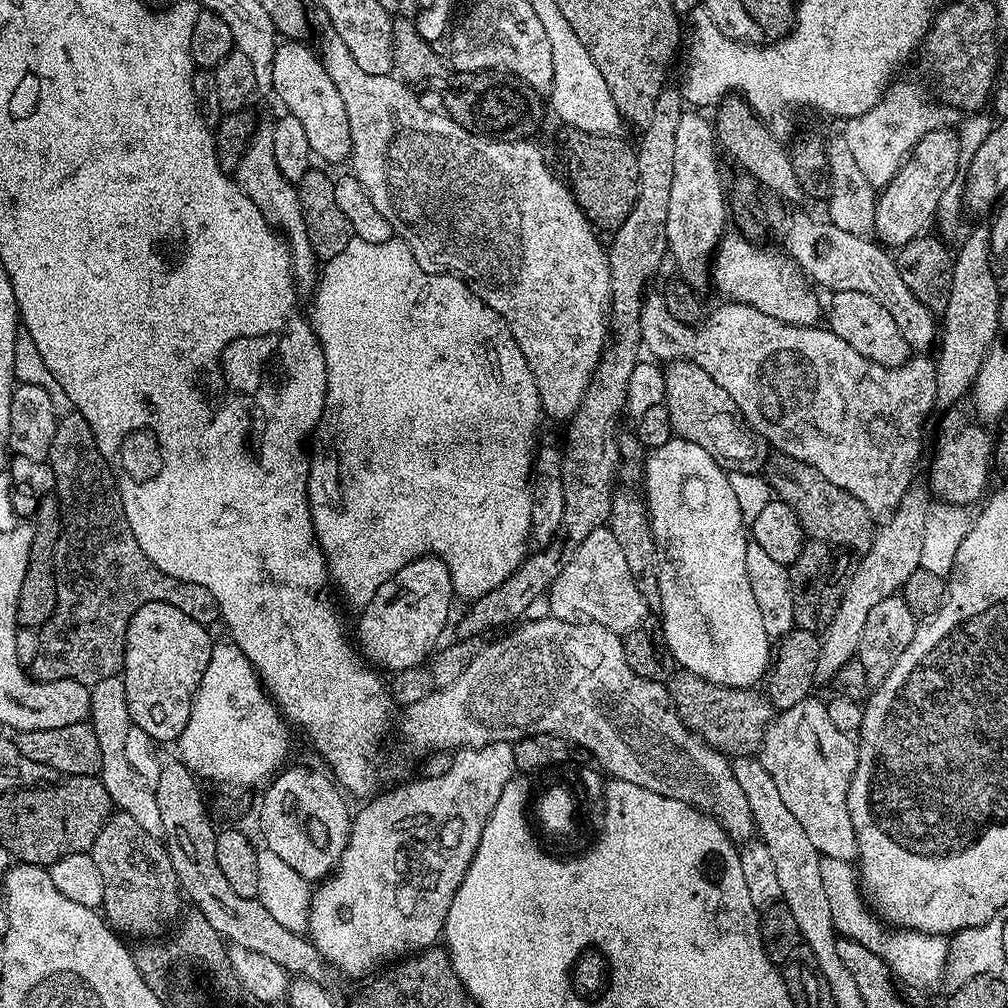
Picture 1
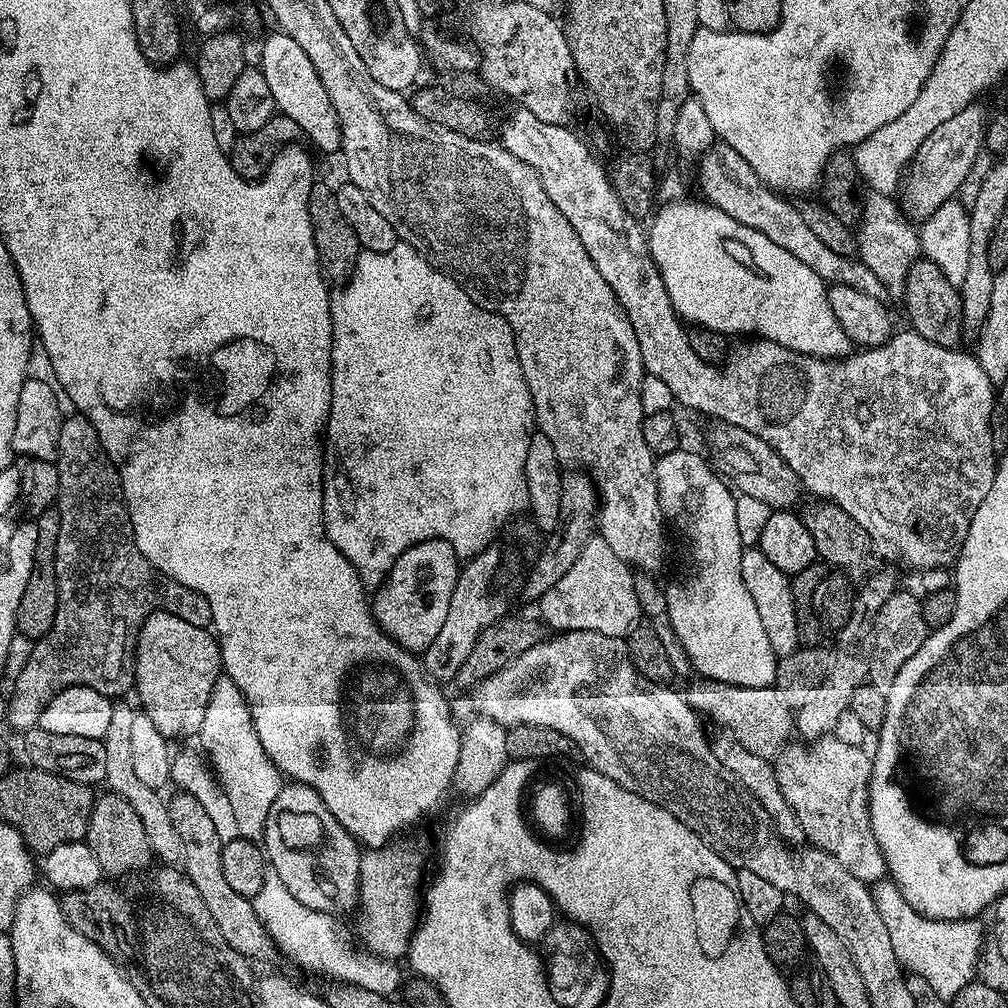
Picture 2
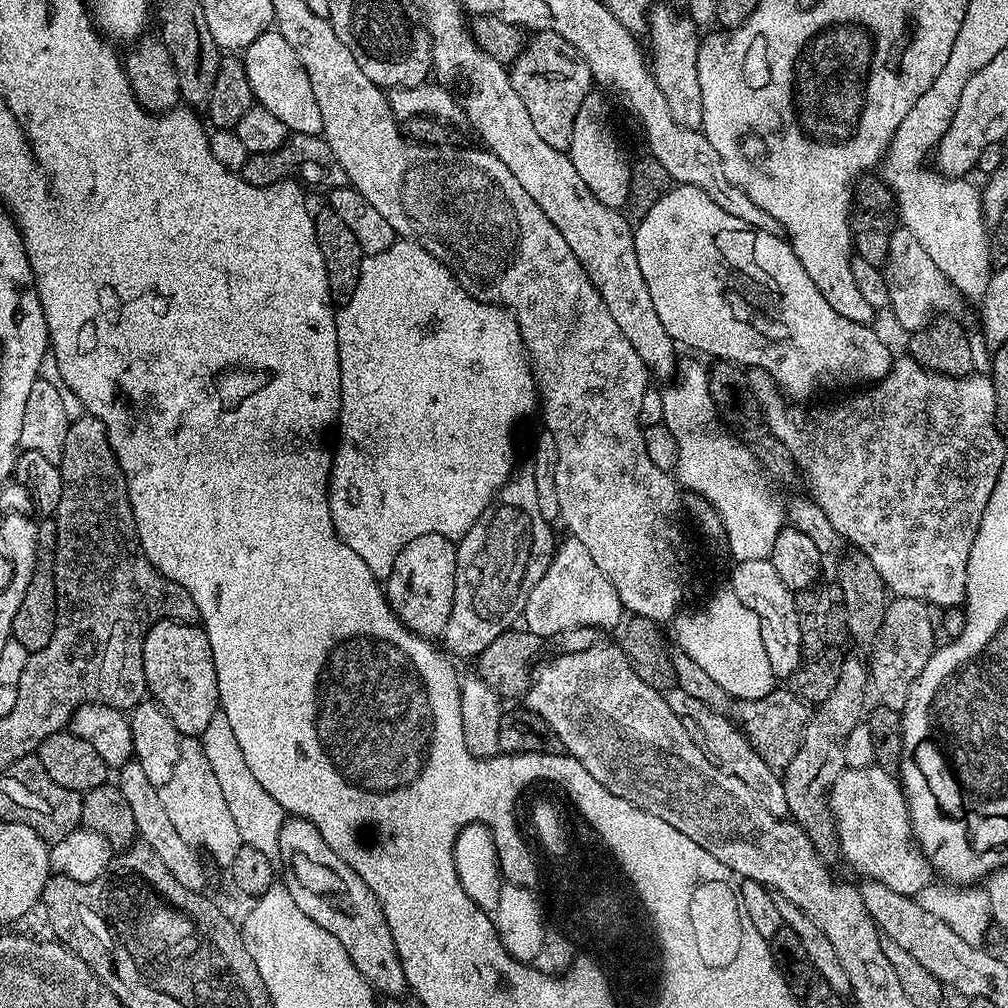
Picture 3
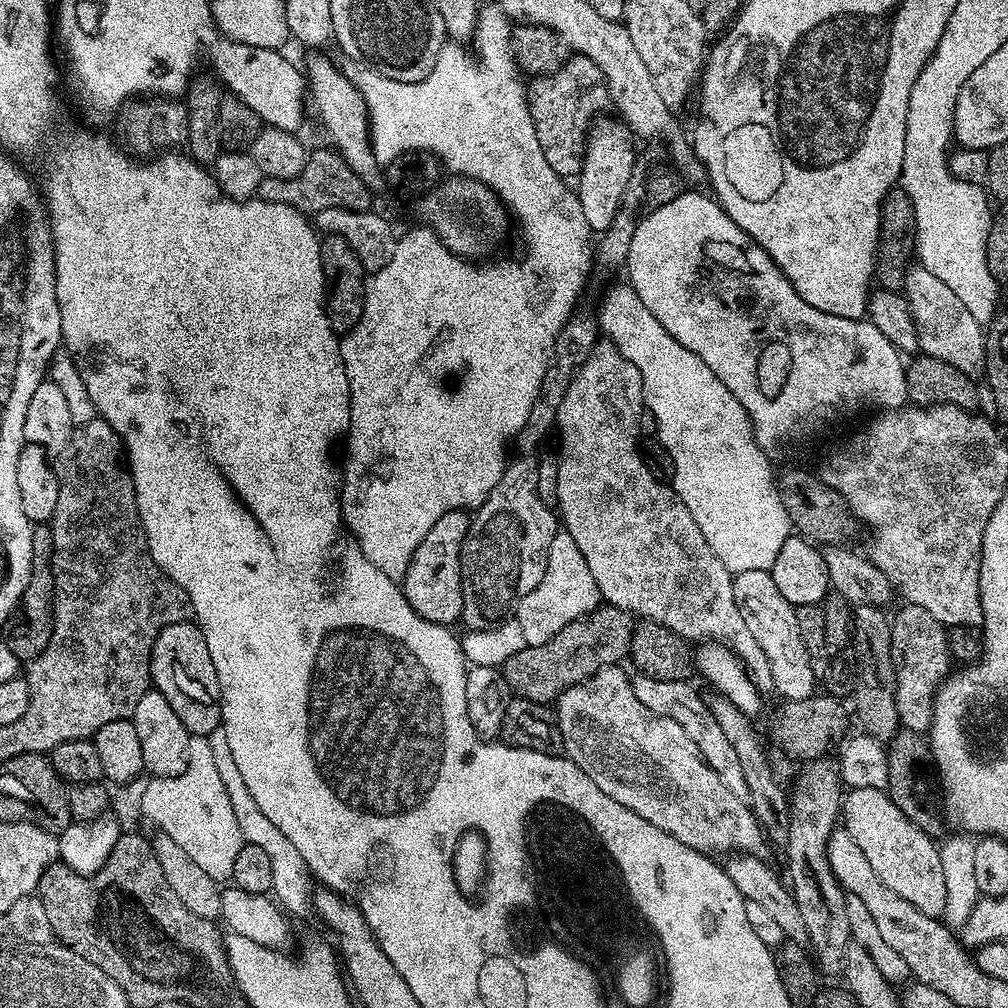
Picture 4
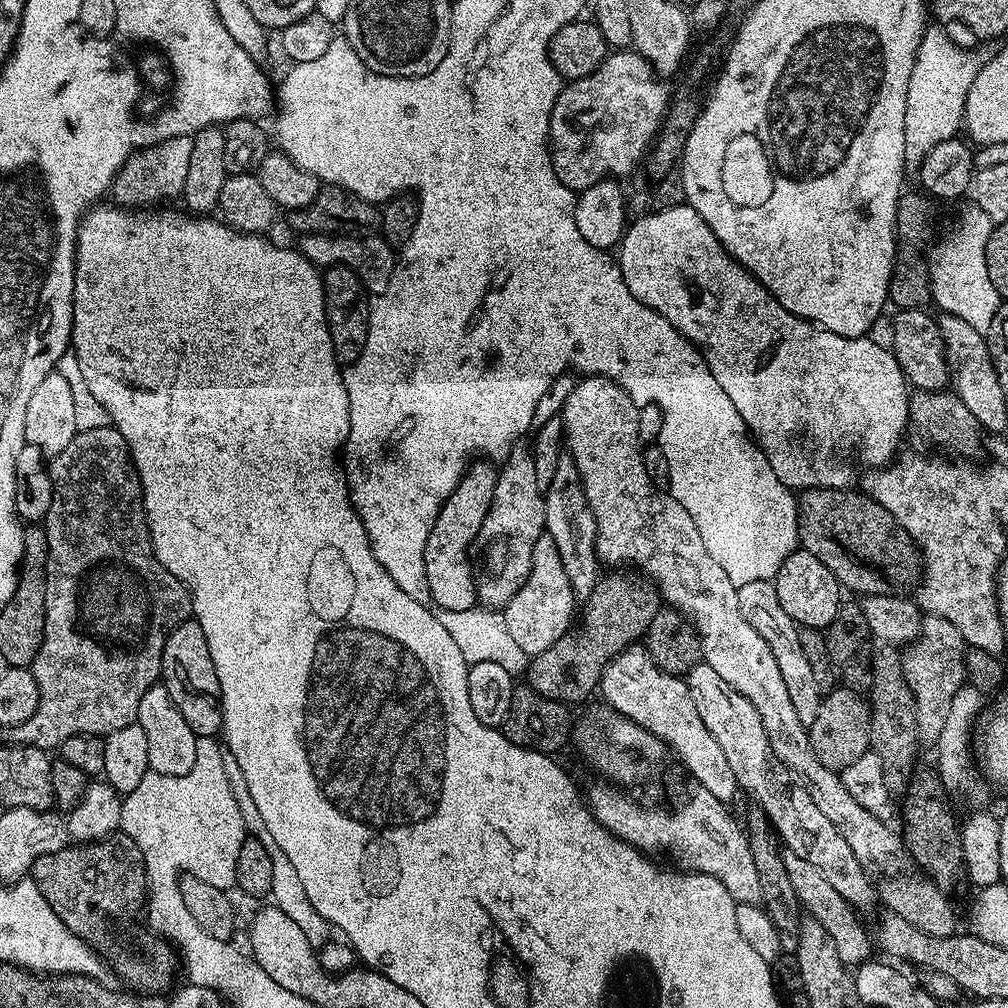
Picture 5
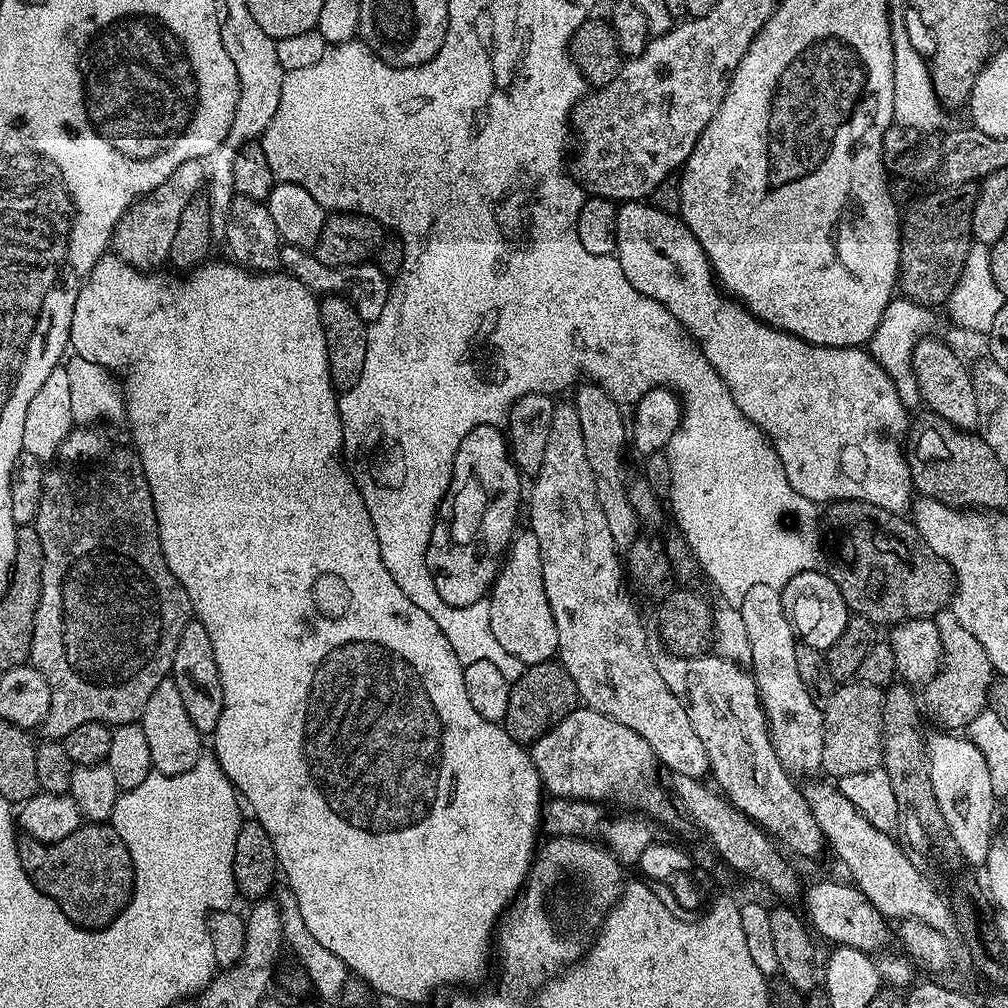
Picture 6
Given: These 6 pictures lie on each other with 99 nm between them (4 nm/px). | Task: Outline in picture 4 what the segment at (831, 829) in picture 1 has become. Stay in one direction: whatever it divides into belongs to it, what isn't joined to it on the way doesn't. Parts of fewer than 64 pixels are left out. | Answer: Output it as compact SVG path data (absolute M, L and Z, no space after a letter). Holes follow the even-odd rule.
M878 788L851 789L842 800L842 826L848 831L850 838L858 842L862 854L870 858L874 866L874 874L878 874L880 881L890 886L894 894L906 898L910 906L918 906L922 914L943 917L946 906L946 877L942 875L942 858L937 841L927 836L918 826L914 826L914 822L910 822L910 818L906 818L906 814L902 814L898 806L894 806L887 791Z

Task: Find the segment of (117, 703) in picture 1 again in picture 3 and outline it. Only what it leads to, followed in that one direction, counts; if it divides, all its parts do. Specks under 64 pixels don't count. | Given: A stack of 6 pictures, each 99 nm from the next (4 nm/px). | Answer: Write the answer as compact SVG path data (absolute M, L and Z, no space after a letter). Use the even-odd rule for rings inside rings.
M135 762L123 764L118 769L118 776L120 776L118 786L122 790L122 798L126 798L126 802L130 802L130 811L134 813L139 839L148 844L150 850L154 850L154 854L158 854L158 858L162 858L166 870L170 870L170 874L174 874L174 878L178 878L178 882L182 882L182 886L186 886L186 890L201 891L205 887L203 885L204 866L196 857L197 849L188 844L186 838L182 838L182 834L178 834L174 822L170 822L170 817L166 815L166 810L162 806L160 789L154 786L154 782L150 782L150 778L146 778L142 766Z

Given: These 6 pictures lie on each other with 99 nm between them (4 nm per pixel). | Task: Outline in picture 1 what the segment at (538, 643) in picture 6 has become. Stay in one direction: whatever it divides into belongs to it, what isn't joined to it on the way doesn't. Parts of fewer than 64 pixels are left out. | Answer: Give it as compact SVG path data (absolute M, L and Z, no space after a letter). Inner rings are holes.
M608 526L586 534L586 542L574 550L570 562L546 593L547 611L571 624L588 621L617 634L627 634L645 623L649 608L626 566L625 555Z

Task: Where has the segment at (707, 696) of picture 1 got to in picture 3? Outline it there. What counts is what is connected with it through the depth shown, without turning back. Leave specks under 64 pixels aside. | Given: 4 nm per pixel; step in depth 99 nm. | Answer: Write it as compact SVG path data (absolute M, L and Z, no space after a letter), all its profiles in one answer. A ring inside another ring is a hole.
M784 686L773 688L770 694L766 694L766 698L741 700L734 708L735 719L745 738L752 743L758 755L777 770L783 770L794 754L798 754L809 715L809 705Z

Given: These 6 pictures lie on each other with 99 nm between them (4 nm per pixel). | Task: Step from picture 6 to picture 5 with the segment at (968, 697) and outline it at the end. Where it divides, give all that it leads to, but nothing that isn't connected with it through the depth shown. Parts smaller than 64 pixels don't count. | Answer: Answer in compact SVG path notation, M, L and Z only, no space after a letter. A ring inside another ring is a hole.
M936 615L921 619L920 635L905 647L901 660L907 685L914 694L915 718L920 740L934 744L945 725L952 702L966 682L965 660L968 646L958 628Z

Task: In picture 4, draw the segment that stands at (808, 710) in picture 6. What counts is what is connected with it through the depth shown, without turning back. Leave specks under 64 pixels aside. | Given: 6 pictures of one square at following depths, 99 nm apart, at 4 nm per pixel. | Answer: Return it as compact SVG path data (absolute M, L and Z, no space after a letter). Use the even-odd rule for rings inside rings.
M744 570L732 577L734 598L740 607L742 618L750 630L750 634L762 646L766 658L770 662L772 682L775 691L784 695L785 701L805 700L816 691L817 669L812 667L810 654L806 654L806 646L802 646L802 634L798 634L798 618L793 604L782 598L778 586L774 586L774 578L769 570Z

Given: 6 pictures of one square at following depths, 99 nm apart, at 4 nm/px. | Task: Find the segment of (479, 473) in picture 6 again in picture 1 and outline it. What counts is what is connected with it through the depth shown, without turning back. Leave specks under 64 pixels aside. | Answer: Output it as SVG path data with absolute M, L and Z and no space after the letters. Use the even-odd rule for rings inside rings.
M418 556L414 562L402 566L398 574L378 586L374 598L370 598L370 602L359 613L360 621L356 624L356 632L354 628L354 640L365 661L380 670L389 668L389 673L392 674L402 673L407 668L421 667L441 643L440 635L448 624L448 611L452 608L452 600L454 601L454 593L450 570L446 570L446 566L437 556Z

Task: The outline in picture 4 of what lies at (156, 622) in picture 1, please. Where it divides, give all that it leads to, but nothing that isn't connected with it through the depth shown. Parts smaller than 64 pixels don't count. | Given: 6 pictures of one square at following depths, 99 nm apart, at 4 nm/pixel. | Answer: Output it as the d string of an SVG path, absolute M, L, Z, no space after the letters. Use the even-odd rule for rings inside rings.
M195 622L167 624L160 631L152 651L150 680L192 736L209 737L215 728L221 727L218 670L214 670L210 646L206 646L206 638Z

